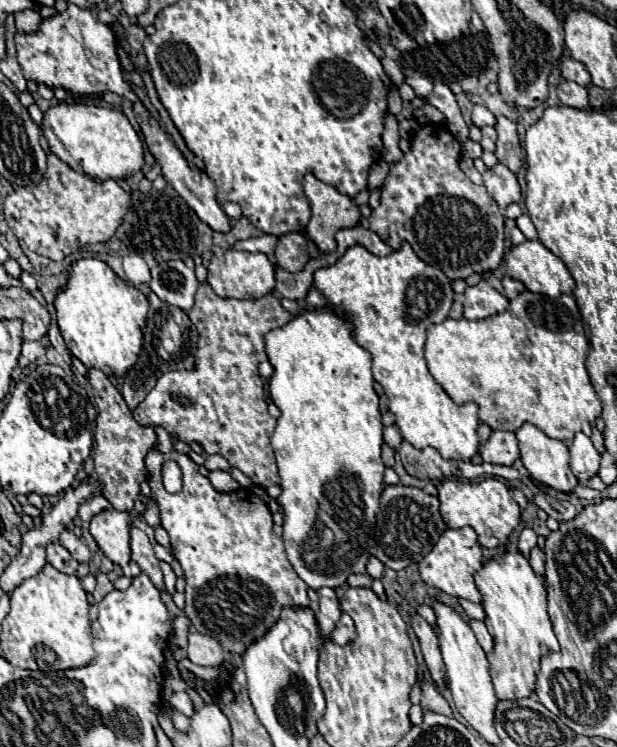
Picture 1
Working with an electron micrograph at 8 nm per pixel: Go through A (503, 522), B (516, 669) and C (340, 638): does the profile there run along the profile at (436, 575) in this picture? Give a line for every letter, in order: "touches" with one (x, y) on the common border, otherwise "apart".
A: touches (472, 528)
B: touches (475, 582)
C: apart

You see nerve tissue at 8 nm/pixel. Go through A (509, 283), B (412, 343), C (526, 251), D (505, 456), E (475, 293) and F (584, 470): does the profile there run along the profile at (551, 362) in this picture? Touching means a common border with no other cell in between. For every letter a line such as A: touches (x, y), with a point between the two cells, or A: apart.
A: touches (517, 295)
B: touches (437, 381)
C: touches (547, 295)
D: touches (504, 429)
E: touches (487, 316)
F: touches (577, 432)

